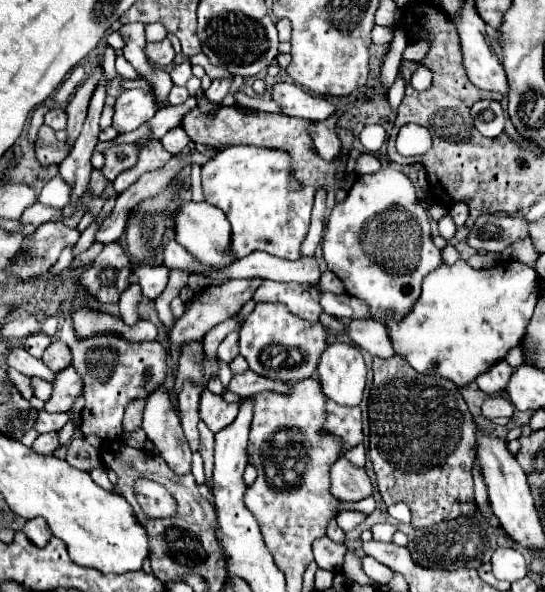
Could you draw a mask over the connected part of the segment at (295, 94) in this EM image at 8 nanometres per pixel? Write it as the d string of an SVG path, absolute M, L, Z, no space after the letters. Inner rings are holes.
M279 82L271 88L273 100L283 108L287 116L297 116L305 120L327 120L337 112L337 104L329 102L323 96L313 96L303 88L287 82Z

